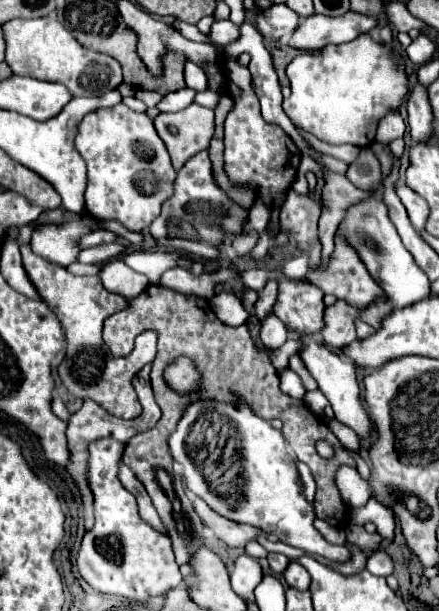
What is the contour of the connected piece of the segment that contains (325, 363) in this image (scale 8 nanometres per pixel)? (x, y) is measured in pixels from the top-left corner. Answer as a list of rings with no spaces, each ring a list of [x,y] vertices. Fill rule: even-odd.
[[[311,335],[301,337],[301,341],[305,343],[305,349],[301,349],[299,353],[301,353],[301,357],[303,357],[309,373],[315,377],[321,393],[327,397],[329,405],[333,407],[335,419],[341,421],[343,425],[351,427],[357,433],[359,439],[373,441],[375,439],[375,423],[369,419],[367,407],[365,407],[365,403],[361,399],[361,389],[359,389],[359,383],[357,383],[357,375],[355,375],[353,363],[349,363],[349,359],[345,359],[345,357],[337,357],[335,353],[327,351]]]

